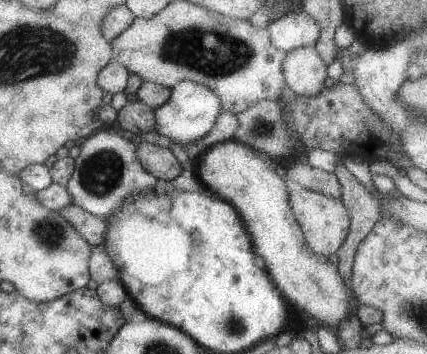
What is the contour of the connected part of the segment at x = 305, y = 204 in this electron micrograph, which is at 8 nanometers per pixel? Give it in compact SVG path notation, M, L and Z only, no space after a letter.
M302 188L291 191L288 201L309 250L325 258L333 254L341 246L350 225L350 218L342 200Z

